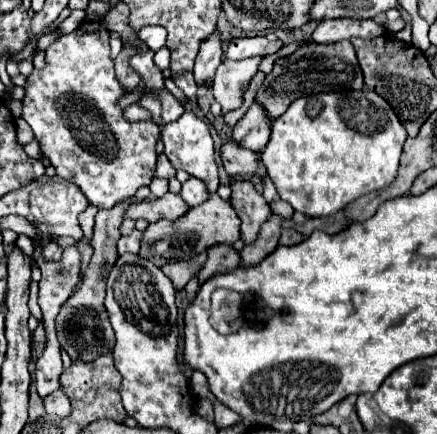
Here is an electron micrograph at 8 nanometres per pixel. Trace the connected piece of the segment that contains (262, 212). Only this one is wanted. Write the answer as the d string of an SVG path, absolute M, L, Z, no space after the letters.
M237 182L237 184L233 184L231 204L235 206L235 210L241 218L241 240L245 244L253 244L255 236L259 234L261 224L267 222L271 216L267 202L253 188L251 182Z

